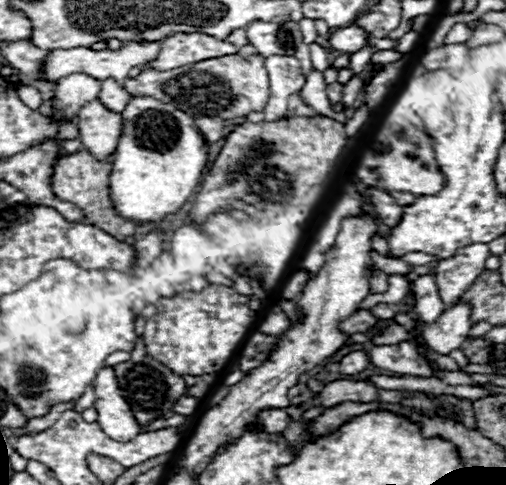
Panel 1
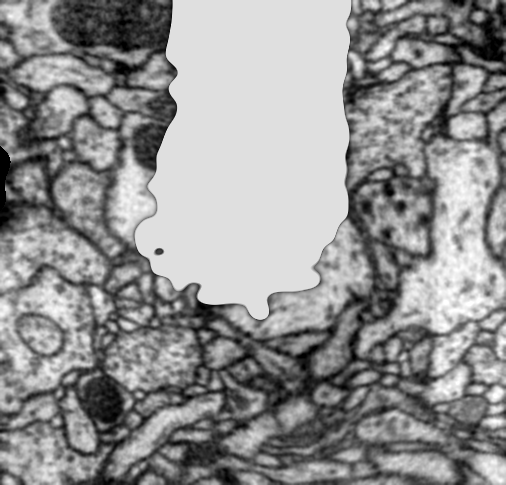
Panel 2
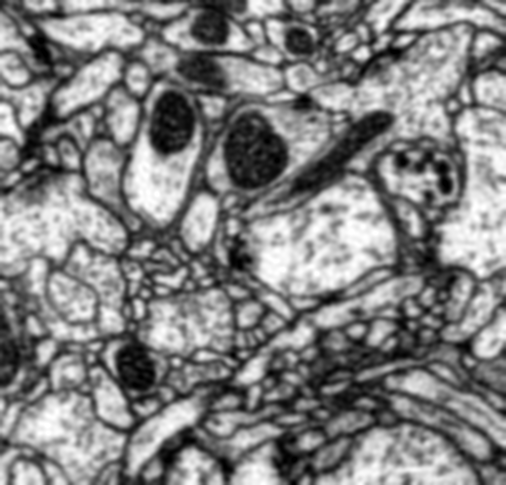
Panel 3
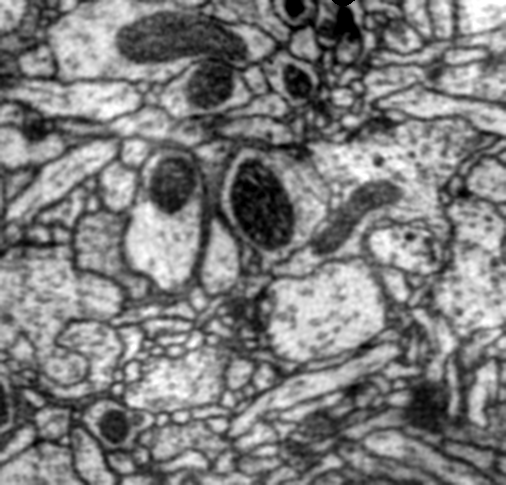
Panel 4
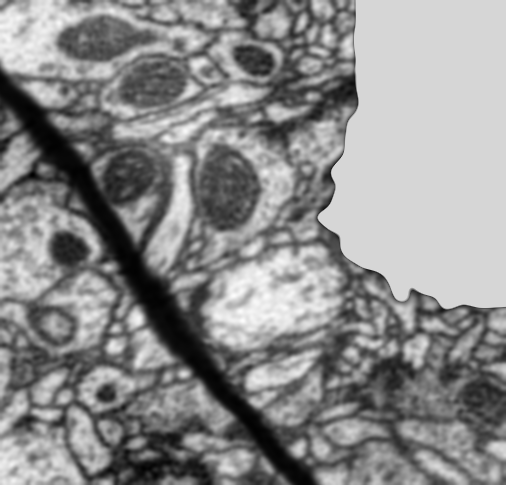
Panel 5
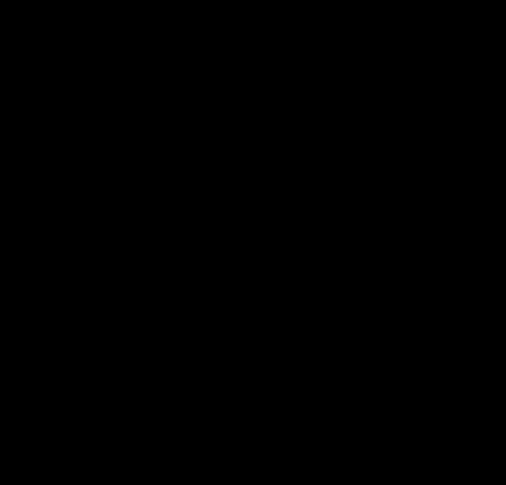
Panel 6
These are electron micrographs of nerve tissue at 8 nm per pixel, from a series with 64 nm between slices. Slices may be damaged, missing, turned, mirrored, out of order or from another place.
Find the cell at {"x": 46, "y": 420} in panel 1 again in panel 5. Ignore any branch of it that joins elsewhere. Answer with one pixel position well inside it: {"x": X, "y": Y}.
{"x": 43, "y": 391}

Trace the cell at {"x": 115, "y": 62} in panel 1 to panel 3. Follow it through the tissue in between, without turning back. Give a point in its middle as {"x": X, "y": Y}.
{"x": 91, "y": 33}

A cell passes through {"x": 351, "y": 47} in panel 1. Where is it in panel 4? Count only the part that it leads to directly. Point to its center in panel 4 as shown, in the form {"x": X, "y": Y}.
{"x": 340, "y": 97}

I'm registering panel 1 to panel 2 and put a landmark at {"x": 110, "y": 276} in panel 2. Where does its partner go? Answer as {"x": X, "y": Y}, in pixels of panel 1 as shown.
{"x": 128, "y": 261}

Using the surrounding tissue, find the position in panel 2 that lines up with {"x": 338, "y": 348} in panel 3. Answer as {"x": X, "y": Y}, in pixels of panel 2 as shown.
{"x": 310, "y": 396}

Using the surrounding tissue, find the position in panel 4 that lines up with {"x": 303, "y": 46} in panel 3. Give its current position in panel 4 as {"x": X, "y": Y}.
{"x": 304, "y": 92}

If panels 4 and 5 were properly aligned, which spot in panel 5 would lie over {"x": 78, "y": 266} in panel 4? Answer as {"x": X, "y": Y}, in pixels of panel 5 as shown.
{"x": 74, "y": 206}

